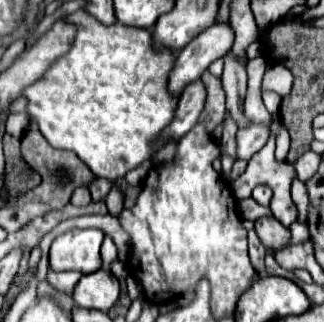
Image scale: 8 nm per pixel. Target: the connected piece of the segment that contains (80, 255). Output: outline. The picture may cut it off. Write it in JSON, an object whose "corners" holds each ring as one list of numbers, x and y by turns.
{"corners":[[98,228,88,230,70,230,58,236,50,246,50,268,54,272,60,270,76,270,82,274,90,274,102,268,100,244,104,232]]}

